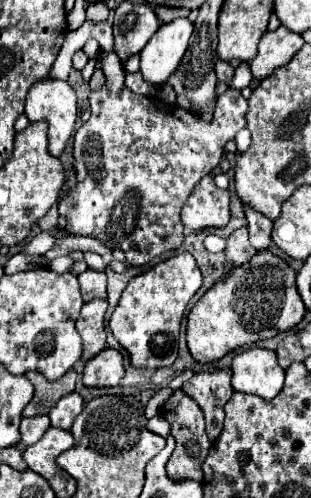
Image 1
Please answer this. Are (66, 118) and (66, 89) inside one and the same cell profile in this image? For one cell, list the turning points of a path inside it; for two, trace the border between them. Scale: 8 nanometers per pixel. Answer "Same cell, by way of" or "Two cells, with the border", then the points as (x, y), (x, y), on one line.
Same cell, by way of (65, 104)

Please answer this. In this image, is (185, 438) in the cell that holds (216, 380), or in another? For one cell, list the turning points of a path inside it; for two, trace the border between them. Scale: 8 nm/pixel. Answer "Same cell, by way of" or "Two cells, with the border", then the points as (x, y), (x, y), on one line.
Two cells, with the border (181, 389), (190, 398), (193, 398), (202, 409), (205, 418), (205, 431), (211, 443)

